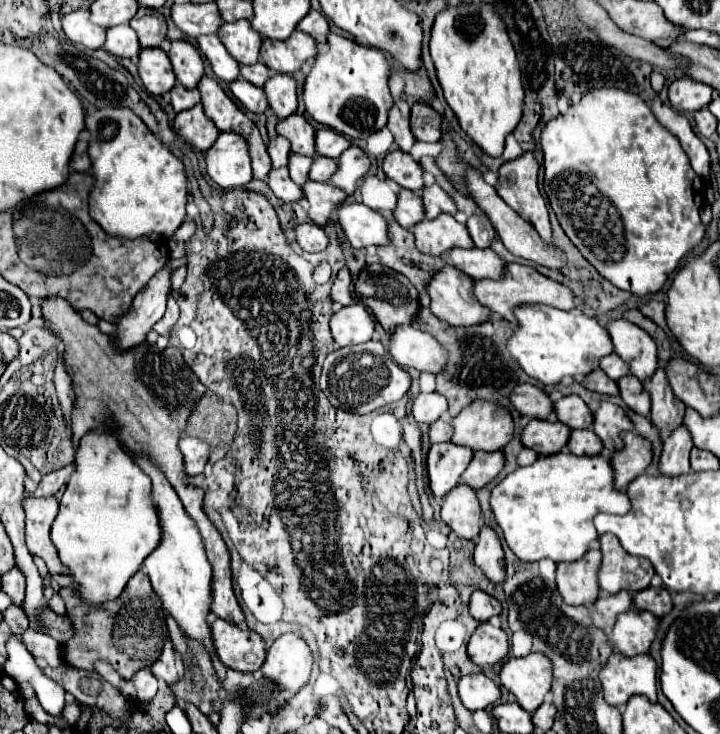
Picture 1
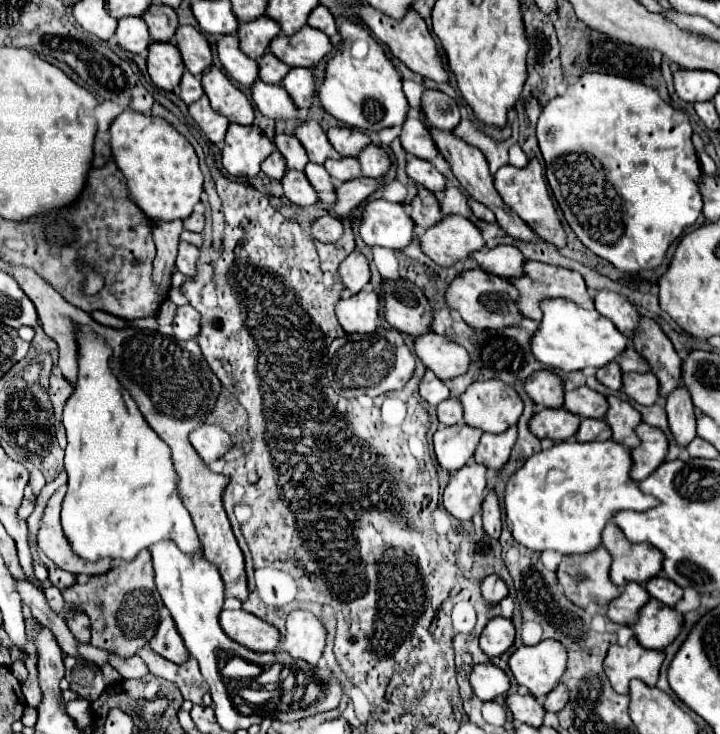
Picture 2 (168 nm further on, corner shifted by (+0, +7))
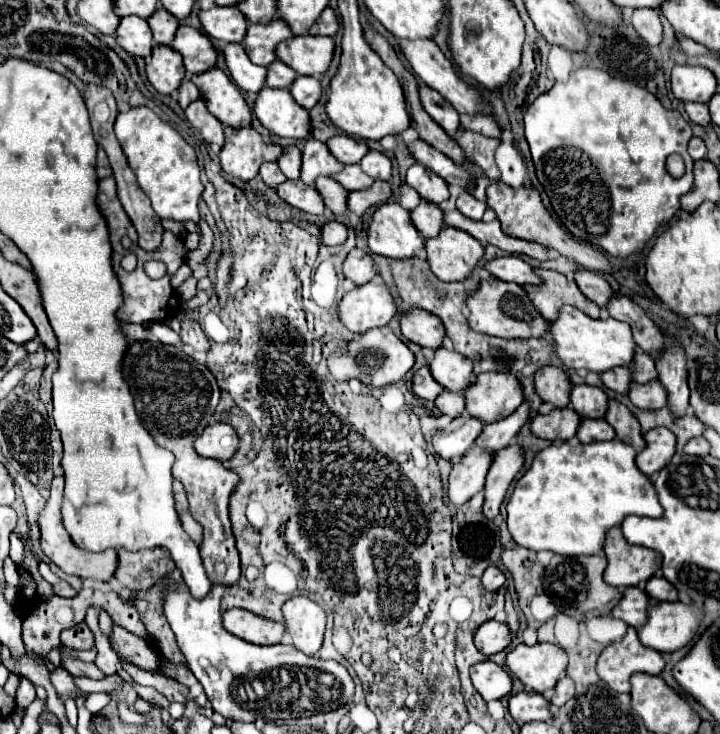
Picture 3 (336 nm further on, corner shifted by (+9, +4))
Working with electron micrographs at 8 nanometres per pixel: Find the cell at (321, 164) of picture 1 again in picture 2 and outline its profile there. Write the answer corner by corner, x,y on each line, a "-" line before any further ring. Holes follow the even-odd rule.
341,158
341,160
327,160
325,170
337,180
337,182
347,182
347,180
355,180
355,178
363,178
357,158

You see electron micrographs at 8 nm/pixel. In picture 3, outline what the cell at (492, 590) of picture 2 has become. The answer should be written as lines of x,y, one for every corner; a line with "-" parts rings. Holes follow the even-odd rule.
488,567
488,569
484,571
484,575
482,575
482,585
484,585
486,591
494,593
494,591
498,591
498,589
502,587
504,579
506,579
506,577
504,577
504,573
502,573
498,567

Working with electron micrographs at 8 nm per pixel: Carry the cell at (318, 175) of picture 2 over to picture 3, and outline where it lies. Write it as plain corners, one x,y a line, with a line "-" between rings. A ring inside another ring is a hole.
318,177
316,183
314,183
314,189
322,195
324,205
332,213
336,213
336,215
346,213
346,195
348,195
348,191
340,183
336,183
330,177

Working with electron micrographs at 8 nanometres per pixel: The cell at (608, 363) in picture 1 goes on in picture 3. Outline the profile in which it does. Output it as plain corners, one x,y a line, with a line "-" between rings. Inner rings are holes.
636,351
634,361
630,363
630,373
632,373
632,381
636,381
636,383
648,383
650,379
656,379
654,359
650,355

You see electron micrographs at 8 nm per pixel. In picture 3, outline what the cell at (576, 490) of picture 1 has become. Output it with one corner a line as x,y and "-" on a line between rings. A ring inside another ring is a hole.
612,439
600,443
562,443
550,445
536,453
530,469
516,481
514,493
506,505
508,511
508,531
512,539
530,551
554,551
556,555
578,557
592,555
602,549
604,535
610,527
620,525
626,515
660,517
662,507
658,503
656,491
646,475
642,475
634,463
634,447

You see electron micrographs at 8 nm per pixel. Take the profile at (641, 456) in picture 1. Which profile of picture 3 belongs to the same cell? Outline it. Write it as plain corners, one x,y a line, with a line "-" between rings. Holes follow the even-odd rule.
656,427
656,429
650,429
644,433
644,441
646,441
646,447
644,447
644,451
640,451
636,455
636,467
646,477
652,477
674,455
676,437
666,427

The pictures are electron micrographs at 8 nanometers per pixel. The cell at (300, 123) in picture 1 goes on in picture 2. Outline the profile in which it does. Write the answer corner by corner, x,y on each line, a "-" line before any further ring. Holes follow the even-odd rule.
311,120
303,122
297,128
295,136
305,146
307,154
309,154
309,160
315,162
315,164
323,164
329,158
337,158
337,160
341,158
341,154
337,154
337,150
329,144
327,134
323,132
323,128
317,122
311,122

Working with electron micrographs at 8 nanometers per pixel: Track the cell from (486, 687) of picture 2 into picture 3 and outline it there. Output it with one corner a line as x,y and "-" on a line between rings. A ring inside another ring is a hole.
482,661
482,663
472,665
470,679
474,683
474,689
482,695
484,701
502,699
512,689
512,679
506,673
506,669
492,661

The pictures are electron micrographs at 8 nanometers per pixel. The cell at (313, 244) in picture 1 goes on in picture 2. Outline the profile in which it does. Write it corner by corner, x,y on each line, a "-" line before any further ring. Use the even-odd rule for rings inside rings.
323,216
313,224
311,234
319,242
333,244
343,236
343,222
337,216

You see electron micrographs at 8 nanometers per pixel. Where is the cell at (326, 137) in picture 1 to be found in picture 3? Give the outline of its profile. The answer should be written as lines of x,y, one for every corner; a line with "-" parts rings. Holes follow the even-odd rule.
336,135
336,137
328,139
326,145
340,163
358,163
364,157
364,153
368,151
368,147
362,139
348,137
348,135

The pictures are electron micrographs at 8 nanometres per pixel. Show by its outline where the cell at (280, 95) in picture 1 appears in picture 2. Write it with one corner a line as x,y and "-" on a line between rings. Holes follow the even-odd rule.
291,68
281,84
301,110
311,108
315,96
315,76
309,68

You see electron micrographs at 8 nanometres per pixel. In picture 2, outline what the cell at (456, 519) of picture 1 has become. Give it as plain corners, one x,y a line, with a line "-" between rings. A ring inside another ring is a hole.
469,460
445,488
443,506
459,520
471,520
485,500
485,466

